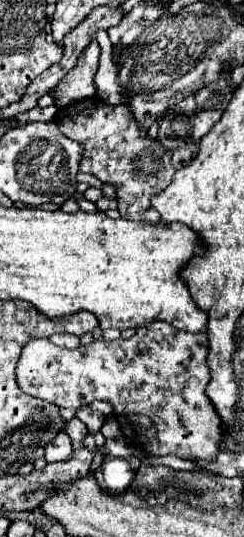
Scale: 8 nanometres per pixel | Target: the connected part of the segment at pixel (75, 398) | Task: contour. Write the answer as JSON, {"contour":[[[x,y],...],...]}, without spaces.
{"contour":[[[152,322],[136,330],[136,334],[128,340],[92,340],[86,346],[78,346],[76,350],[58,348],[48,338],[32,340],[22,350],[16,368],[16,380],[20,388],[36,398],[54,402],[62,408],[80,408],[92,400],[106,400],[114,406],[114,416],[122,424],[122,434],[126,442],[138,450],[142,456],[166,456],[176,454],[184,460],[204,460],[214,462],[220,448],[222,438],[222,420],[218,412],[212,408],[210,398],[206,396],[206,386],[210,382],[208,368],[208,336],[204,332],[190,334],[172,328],[168,322]]]}

